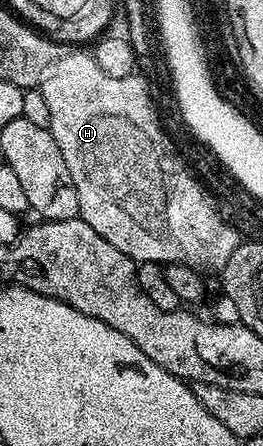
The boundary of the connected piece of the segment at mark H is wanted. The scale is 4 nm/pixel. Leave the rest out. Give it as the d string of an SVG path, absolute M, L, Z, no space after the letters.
M85 51L66 52L39 86L50 108L48 131L55 143L59 143L59 151L63 151L71 183L75 183L79 195L81 220L95 227L111 247L123 251L123 255L135 262L183 264L202 275L224 269L238 247L239 234L221 218L214 198L177 154L172 139L157 118L148 83L139 75L115 79L99 67L92 52L81 52Z

